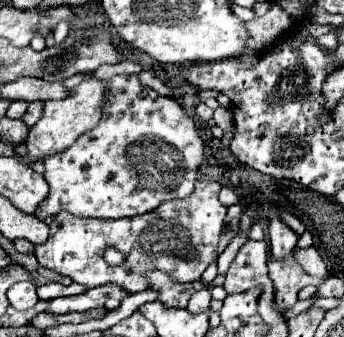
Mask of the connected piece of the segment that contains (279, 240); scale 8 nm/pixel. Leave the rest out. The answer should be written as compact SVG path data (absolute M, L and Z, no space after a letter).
M279 217L271 219L269 245L271 245L271 255L275 259L283 259L285 255L291 255L291 251L297 245L297 239L299 239L299 235L287 223L283 223Z

